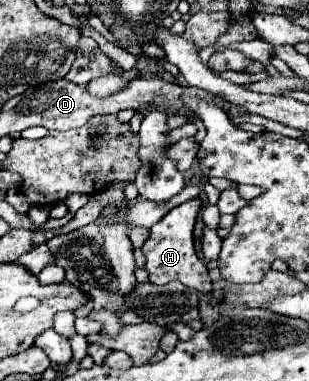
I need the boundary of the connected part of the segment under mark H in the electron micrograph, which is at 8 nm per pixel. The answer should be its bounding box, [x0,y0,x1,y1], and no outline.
[143,200,211,294]

